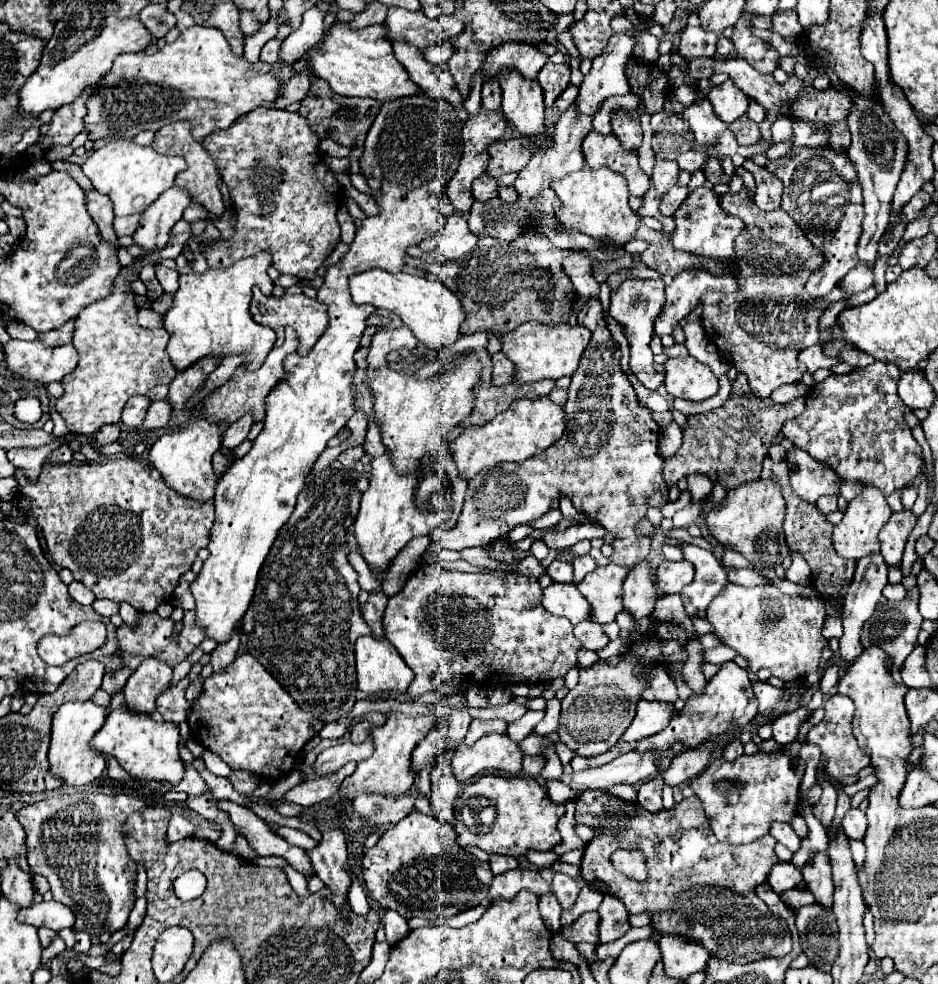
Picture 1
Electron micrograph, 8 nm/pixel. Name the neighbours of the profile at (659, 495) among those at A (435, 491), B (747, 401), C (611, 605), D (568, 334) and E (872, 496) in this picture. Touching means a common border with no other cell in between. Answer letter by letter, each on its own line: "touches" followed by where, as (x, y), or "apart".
A: touches (458, 515)
B: touches (663, 473)
C: touches (620, 564)
D: touches (586, 345)
E: apart

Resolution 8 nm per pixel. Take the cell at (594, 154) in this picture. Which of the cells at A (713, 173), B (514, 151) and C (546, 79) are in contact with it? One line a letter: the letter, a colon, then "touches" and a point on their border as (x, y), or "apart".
A: apart
B: apart
C: apart

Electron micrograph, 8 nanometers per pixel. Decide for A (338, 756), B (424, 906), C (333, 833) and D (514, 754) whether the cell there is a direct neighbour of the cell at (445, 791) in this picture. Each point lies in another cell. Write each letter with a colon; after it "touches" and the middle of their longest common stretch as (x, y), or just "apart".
A: apart
B: touches (441, 820)
C: apart
D: touches (452, 769)

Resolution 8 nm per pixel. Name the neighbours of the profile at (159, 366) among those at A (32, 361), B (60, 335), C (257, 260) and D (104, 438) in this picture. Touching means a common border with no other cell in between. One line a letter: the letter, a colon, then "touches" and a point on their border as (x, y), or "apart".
A: touches (77, 362)
B: touches (74, 330)
C: touches (166, 350)
D: touches (103, 426)

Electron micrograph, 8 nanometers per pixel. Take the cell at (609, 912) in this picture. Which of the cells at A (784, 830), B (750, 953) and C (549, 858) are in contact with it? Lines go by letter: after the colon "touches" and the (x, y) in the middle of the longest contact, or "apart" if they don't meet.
A: apart
B: touches (613, 896)
C: apart

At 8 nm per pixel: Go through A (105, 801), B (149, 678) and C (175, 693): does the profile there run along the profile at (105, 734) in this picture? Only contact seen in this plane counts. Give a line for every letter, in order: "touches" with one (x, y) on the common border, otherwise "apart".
A: apart
B: touches (136, 710)
C: touches (172, 721)

